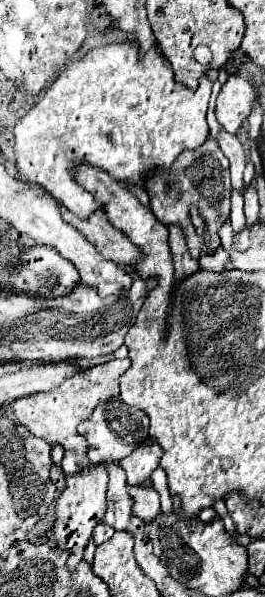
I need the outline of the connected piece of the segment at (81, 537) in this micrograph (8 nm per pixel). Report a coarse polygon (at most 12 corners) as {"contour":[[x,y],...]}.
{"contour":[[107,473],[67,477],[53,539],[75,573],[107,509]]}

